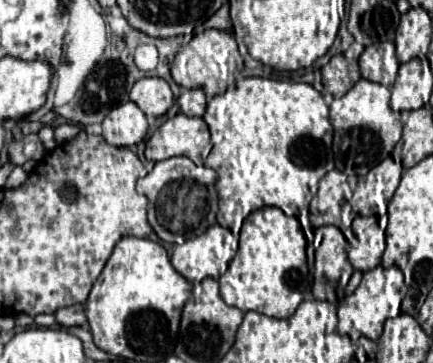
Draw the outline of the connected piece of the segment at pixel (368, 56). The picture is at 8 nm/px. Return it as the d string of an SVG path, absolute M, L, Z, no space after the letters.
M390 41L377 42L365 47L365 51L359 57L361 77L381 85L391 85L395 81L399 65L395 45Z

